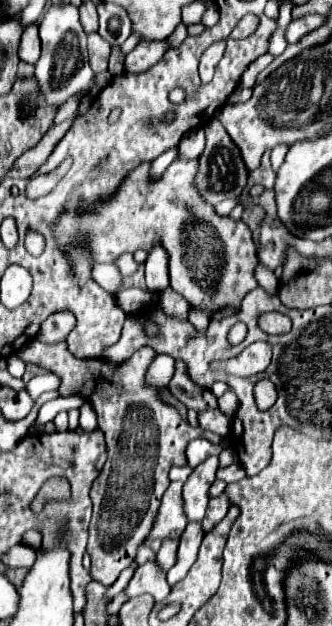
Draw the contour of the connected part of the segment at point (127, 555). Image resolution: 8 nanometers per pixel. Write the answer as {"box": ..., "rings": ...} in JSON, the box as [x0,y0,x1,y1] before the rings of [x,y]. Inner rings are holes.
{"box":[18,339,212,587],"rings":[[[34,339],[22,347],[18,355],[24,363],[32,361],[56,373],[62,379],[60,395],[82,395],[98,415],[98,429],[104,433],[108,459],[90,489],[94,511],[88,555],[92,557],[92,579],[110,587],[118,575],[134,563],[138,547],[146,541],[146,535],[150,535],[160,499],[170,485],[170,467],[186,465],[188,443],[196,437],[212,437],[212,433],[188,425],[174,407],[158,399],[154,387],[144,385],[146,369],[156,357],[150,347],[142,347],[126,363],[116,367],[110,367],[102,359],[72,357],[66,341],[46,345]]]}

